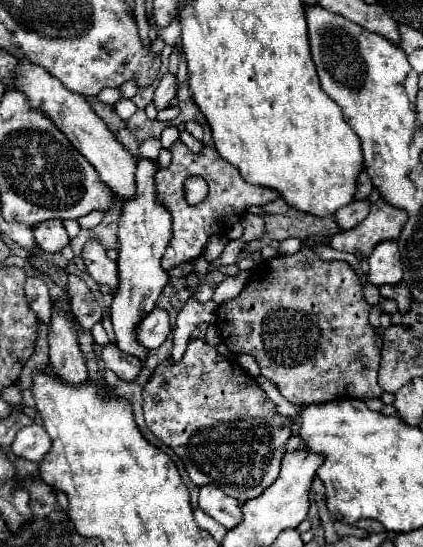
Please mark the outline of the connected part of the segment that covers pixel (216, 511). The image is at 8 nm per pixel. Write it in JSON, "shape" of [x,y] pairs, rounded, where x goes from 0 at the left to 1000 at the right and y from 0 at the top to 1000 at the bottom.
{"shape":[[[475,888],[470,899],[470,929],[489,936],[499,947],[508,947],[518,958],[532,965],[551,965],[570,954],[570,925],[556,910],[532,907],[518,892],[508,888]]]}

